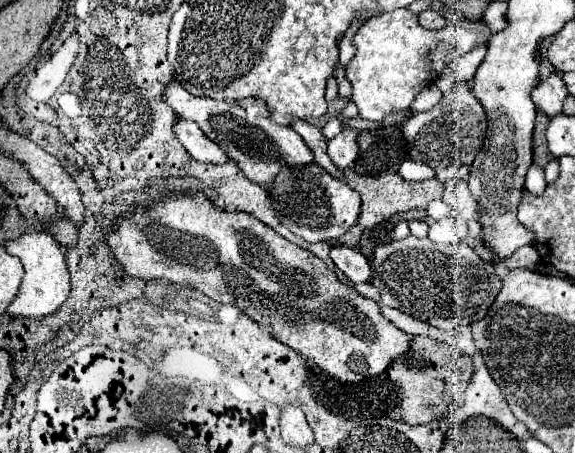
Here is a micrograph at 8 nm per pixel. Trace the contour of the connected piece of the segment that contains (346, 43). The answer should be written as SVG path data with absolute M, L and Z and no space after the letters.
M362 20L362 22L354 22L348 30L346 30L344 37L339 43L339 58L340 63L346 67L348 63L352 60L354 57L356 48L353 45L353 37L356 34L356 30L364 24L366 20Z

